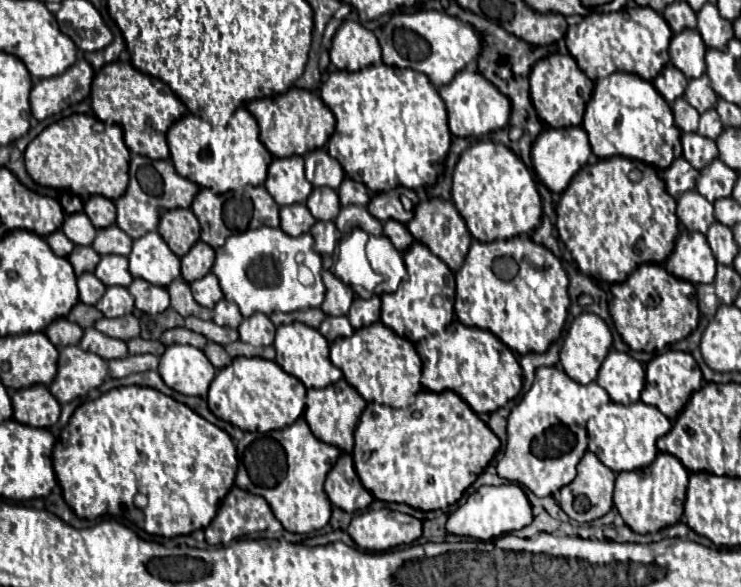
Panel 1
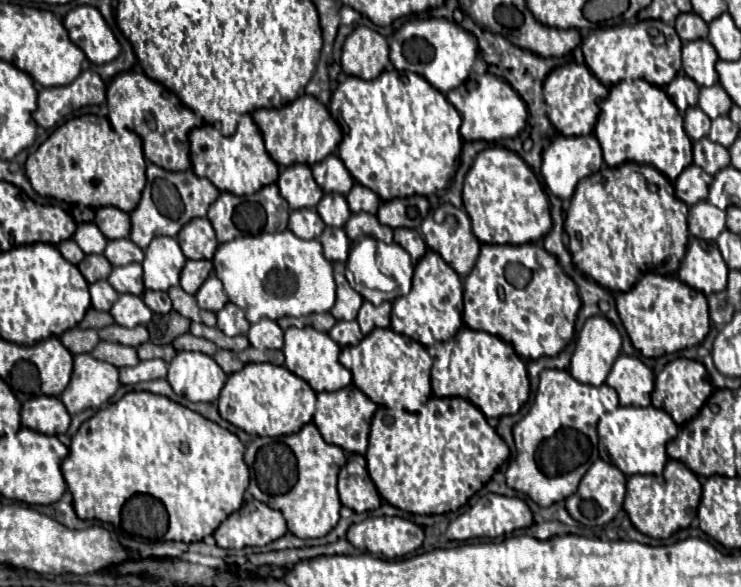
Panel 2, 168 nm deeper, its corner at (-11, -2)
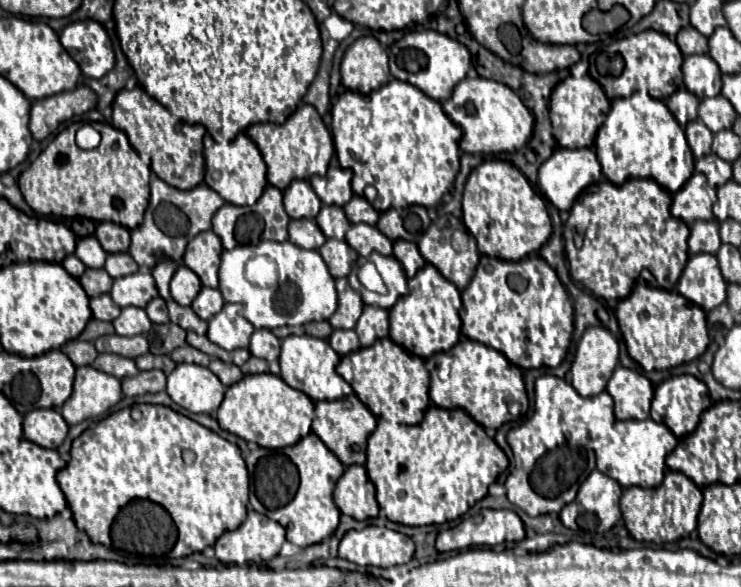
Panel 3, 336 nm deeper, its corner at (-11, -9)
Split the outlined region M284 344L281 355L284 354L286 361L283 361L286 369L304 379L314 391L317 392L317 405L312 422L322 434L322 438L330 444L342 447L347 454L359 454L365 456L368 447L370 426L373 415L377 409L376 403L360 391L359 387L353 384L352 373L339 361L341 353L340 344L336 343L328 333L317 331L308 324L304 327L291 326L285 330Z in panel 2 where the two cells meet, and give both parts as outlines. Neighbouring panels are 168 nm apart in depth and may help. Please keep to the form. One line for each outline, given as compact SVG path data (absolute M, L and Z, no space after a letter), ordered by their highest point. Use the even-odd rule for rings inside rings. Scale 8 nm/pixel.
M308 324L304 327L291 326L285 330L284 344L281 355L284 354L286 361L283 361L286 369L304 379L316 392L331 392L348 387L353 384L352 373L339 361L341 353L340 344L336 343L328 333L317 331Z
M350 384L338 391L317 392L317 405L312 422L328 443L342 447L347 454L365 456L370 426L376 409L376 403L373 403L355 384Z

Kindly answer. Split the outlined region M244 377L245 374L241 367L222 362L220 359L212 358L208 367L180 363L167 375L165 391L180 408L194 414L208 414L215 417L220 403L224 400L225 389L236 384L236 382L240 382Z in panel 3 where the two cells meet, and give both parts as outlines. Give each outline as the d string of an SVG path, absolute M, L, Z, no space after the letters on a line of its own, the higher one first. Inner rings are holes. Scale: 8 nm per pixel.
M212 358L207 368L218 376L222 385L226 388L236 384L236 382L240 382L245 377L241 367L236 366L236 364L222 362L220 359Z
M180 363L167 375L166 389L172 401L194 414L215 417L224 400L226 387L205 366Z

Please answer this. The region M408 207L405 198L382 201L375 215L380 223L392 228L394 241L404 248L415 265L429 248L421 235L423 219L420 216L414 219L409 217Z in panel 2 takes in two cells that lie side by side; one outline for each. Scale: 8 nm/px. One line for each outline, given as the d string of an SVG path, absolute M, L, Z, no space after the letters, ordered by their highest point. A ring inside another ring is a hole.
M395 198L389 201L382 201L376 218L385 226L391 227L392 230L397 227L406 227L408 230L419 230L423 219L418 216L412 218L408 216L407 200L405 198Z
M397 227L393 230L393 238L410 255L413 265L417 264L429 250L420 229L408 230L406 227Z

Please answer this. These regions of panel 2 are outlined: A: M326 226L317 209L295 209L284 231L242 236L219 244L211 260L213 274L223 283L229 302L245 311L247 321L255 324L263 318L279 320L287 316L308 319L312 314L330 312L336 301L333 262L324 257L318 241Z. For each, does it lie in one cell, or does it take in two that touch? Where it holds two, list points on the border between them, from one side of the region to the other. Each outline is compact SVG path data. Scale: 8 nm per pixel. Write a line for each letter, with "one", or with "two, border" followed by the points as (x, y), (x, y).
A: two, border (287, 229), (301, 238), (317, 239)

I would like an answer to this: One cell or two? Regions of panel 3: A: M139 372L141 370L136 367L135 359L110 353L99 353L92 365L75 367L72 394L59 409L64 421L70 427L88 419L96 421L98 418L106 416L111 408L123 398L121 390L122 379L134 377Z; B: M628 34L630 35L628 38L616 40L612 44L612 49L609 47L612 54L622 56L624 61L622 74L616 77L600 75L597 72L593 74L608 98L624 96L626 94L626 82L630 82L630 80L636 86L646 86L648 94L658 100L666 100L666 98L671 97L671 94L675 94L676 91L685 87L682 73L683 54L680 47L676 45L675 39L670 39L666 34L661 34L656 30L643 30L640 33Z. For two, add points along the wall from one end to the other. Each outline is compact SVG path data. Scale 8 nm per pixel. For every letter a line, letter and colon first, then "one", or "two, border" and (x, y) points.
A: two, border (90, 365), (106, 373), (121, 380)
B: one

